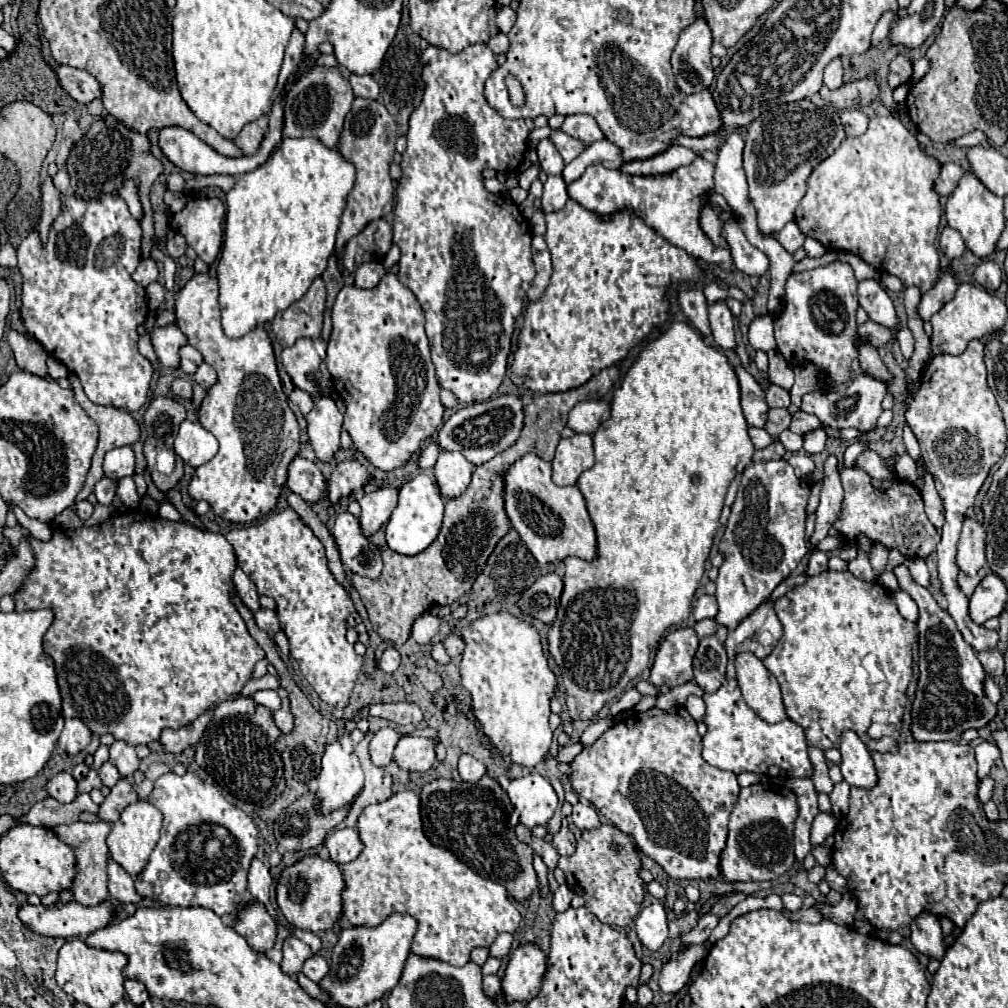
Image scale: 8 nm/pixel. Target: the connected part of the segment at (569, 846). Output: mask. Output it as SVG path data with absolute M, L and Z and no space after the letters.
M566 821L562 823L562 829L554 835L552 847L558 851L558 855L572 855L575 852L576 839L574 839L574 833L568 829Z

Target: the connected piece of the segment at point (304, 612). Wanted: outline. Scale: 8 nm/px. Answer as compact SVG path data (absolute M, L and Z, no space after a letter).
M290 509L270 515L264 523L236 527L226 539L234 547L238 567L256 583L258 595L268 595L276 601L282 631L290 641L290 655L300 663L306 681L324 703L344 709L364 659L346 641L346 619L354 611L354 603L330 573L320 539Z

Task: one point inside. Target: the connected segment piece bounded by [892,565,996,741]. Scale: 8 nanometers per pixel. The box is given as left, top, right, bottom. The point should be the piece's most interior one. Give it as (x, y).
(950, 699)

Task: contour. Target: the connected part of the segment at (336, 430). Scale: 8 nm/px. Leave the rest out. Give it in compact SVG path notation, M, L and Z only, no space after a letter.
M318 399L314 401L314 409L306 415L306 421L310 445L314 447L316 457L322 463L330 463L340 449L342 413L332 399Z

